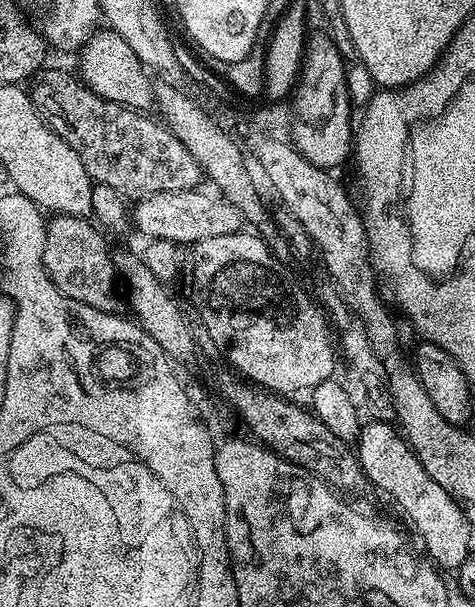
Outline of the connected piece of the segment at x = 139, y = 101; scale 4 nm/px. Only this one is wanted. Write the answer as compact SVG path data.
M108 28L101 29L90 34L85 45L80 47L79 77L81 81L91 88L91 92L103 96L103 100L120 102L122 106L128 106L130 110L152 111L155 106L155 86L154 83L149 83L150 75L146 67L141 65L139 56L131 52L131 44L127 44L127 40L123 40L121 34L116 34Z

